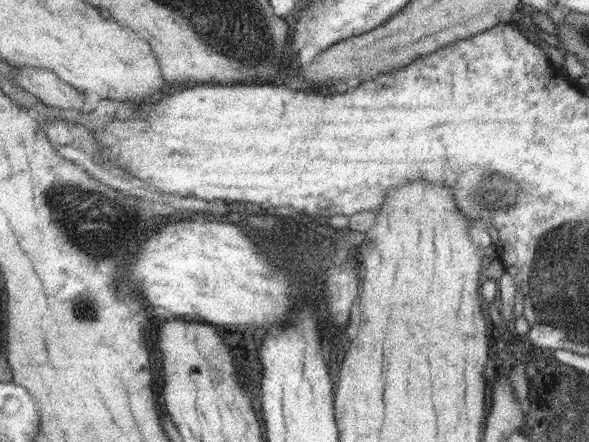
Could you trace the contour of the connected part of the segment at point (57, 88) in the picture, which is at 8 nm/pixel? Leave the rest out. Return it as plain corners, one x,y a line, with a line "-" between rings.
15,64
11,66
17,71
15,79
9,80
14,90
18,85
27,92
28,96
35,96
47,106
82,113
83,93
64,84
53,72
33,66
15,66

